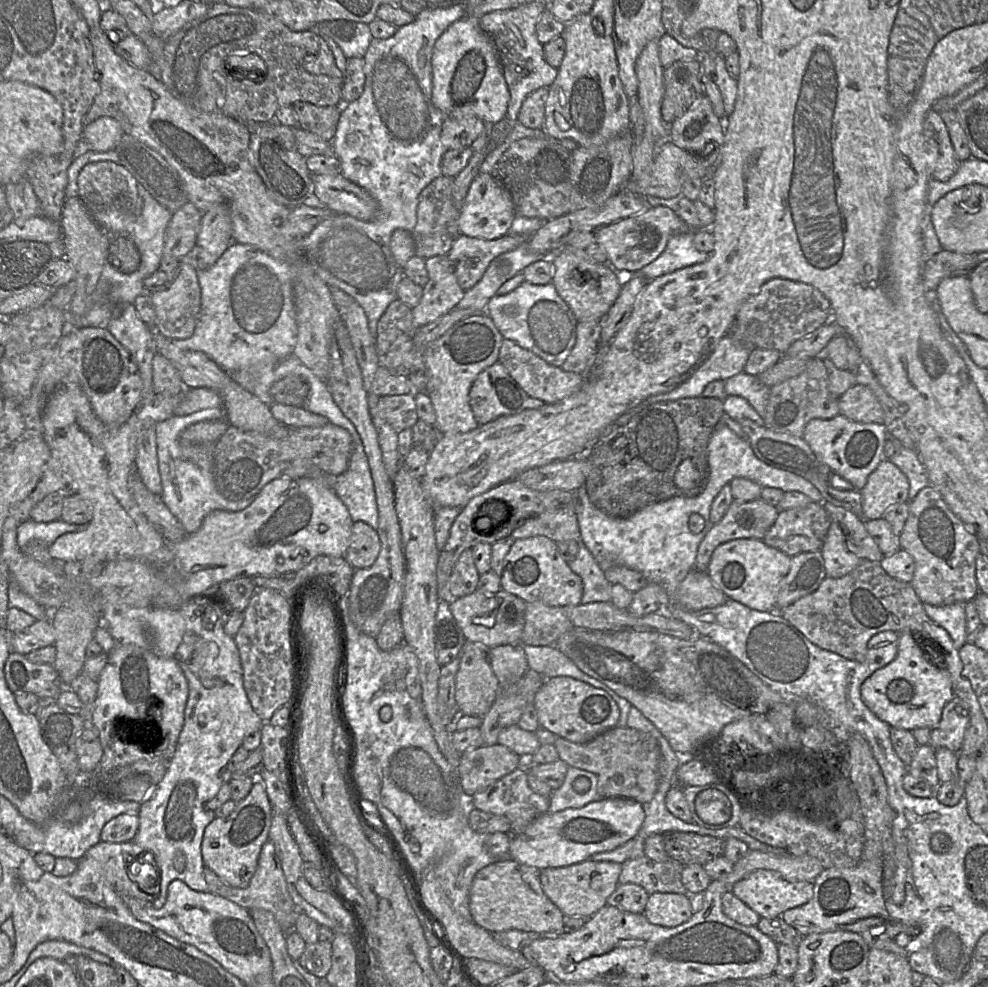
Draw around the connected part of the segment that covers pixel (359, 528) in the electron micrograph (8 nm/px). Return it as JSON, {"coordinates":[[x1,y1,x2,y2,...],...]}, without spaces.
{"coordinates":[[353,522,349,545,344,558,355,569,372,566,380,552,380,539,377,530,365,522]]}

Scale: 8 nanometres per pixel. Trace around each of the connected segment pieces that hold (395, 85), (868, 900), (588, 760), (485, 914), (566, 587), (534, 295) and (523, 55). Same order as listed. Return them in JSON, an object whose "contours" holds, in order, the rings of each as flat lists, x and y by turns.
{"contours":[[[458,2,455,4,438,4,435,7,427,7,417,14,414,20,404,26,398,27,395,34,387,39,374,38,370,32,369,25,366,23,356,23,354,35,350,39,342,39,335,33,333,33,328,27,328,21,321,22,315,28,318,35,327,35,333,39,333,41,340,47,345,57,363,58,364,59,364,74,365,84,361,96,347,104,343,104,341,109,341,115,337,125,336,133,331,141,334,155,340,162,340,174,347,180,362,187,376,200,378,204,377,214,368,221,362,221,347,214,340,214,330,212,315,228,303,238,303,256,308,264,312,267,315,273,329,286,337,287,342,291,350,295,364,310,367,319,370,332,376,339,377,323,381,315,386,310,387,306,397,299,397,285,404,277,402,268,395,261,390,250,390,238,394,230,405,229,411,232,417,221,417,205,419,196,422,190,431,183,434,179,440,177,441,173,441,159,443,154,447,151,440,141,440,134,442,125,445,119,443,113,437,109,432,103,432,53,433,48,438,38,443,32,455,21,460,20,466,16,466,2]],[[882,859,861,860,850,868,824,869,813,883,812,898,801,906,786,910,780,916,802,936,836,930,861,934,865,930,884,925,886,929,883,934,891,940,895,940,900,932,912,936,912,928,905,923,894,921,886,909,883,896]],[[615,727,585,744,557,738,553,746,559,759,568,766,597,776,597,793,601,798,624,798,645,804,652,800,657,791,661,751,657,739,648,733]],[[509,857,500,858,479,870,469,891,469,910,473,922,491,933,516,929,543,935,558,934,566,917,544,894,539,876,539,869]],[[545,536,517,539,504,559,500,575,502,591,523,599,526,603,540,602,550,607,573,607,581,604,582,579,571,571,557,547,557,543]],[[524,281,507,294,493,296,484,313,491,318,504,339,513,341,556,367,562,366,576,342,578,321,551,282,534,285]],[[532,2,507,10,487,13,478,19,482,31,490,38,507,83,510,100,507,118,518,121,518,114,525,98,541,87,550,87,557,77,558,69,547,63,543,45,536,35,536,24,546,7]]]}

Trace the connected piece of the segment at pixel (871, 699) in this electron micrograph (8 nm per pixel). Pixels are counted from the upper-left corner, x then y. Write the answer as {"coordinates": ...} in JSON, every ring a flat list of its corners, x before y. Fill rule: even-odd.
{"coordinates":[[898,632,898,634,899,634,899,637,898,637,898,652,897,652,897,655,896,655,896,657,895,657,895,659,894,659,894,660,893,660,893,661,892,661,892,662,890,662,890,663,889,663,889,664,888,664,888,665,886,665,886,666,885,666,885,667,883,667,883,668,881,668,881,669,878,669,878,670,877,670,877,671,875,671,875,672,874,672,874,673,873,673,873,674,872,674,872,675,871,675,871,676,870,676,870,677,868,677,868,678,867,678,867,679,866,679,866,680,865,680,865,681,864,681,864,682,863,682,863,684,862,684,862,685,861,685,861,698,862,698,862,701,863,701,863,702,864,702,864,704,865,704,865,705,866,705,866,706,867,706,867,707,868,707,868,708,869,708,869,709,870,709,870,711,871,711,871,712,873,712,873,713,874,713,874,714,875,714,875,715,876,715,876,716,877,716,877,717,878,717,878,718,879,718,879,719,880,719,880,720,882,720,882,721,883,721,883,722,886,722,886,723,888,723,888,724,889,724,889,725,890,725,890,726,891,726,891,727,892,727,892,728,901,728,901,729,906,729,906,730,910,730,910,731,912,731,912,730,914,730,914,729,916,729,916,728,929,728,929,729,931,729,931,730,932,730,932,729,934,729,934,728,935,728,935,727,937,727,937,726,938,726,938,724,939,724,939,722,940,722,940,720,941,720,941,717,942,717,942,711,943,711,943,708,944,708,944,707,945,707,945,705,946,705,946,704,947,704,947,703,948,703,948,702,949,702,949,701,950,701,950,700,952,700,952,699,953,699,953,697,954,697,954,696,953,696,953,688,952,688,952,681,951,681,951,676,950,676,950,673,949,673,949,671,948,671,948,670,947,670,947,669,946,669,946,668,945,668,945,663,937,663,937,662,935,662,935,661,934,661,934,660,933,660,933,662,934,662,934,663,936,663,936,664,938,664,938,667,935,667,935,666,933,666,933,665,932,665,932,664,931,664,931,663,930,663,930,662,929,662,929,661,928,661,928,660,927,660,927,659,926,659,926,657,925,657,925,655,924,655,924,654,923,654,923,651,922,651,922,650,921,650,921,648,920,648,920,646,919,646,919,643,918,643,918,640,917,640,917,636,916,636,916,635,914,635,914,634,913,634,913,633,912,633,912,632]]}

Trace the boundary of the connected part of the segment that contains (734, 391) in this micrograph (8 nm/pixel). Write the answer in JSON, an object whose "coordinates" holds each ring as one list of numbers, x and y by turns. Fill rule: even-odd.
{"coordinates":[[741,372,724,380,725,396,736,395,743,397,763,418,766,412,770,387,763,384,757,375]]}

